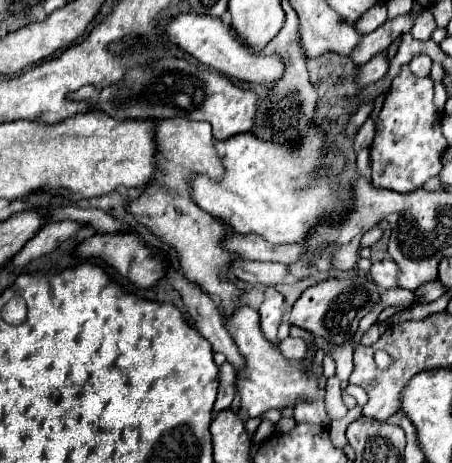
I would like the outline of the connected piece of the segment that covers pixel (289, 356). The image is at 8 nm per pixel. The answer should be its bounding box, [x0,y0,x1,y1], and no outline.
[279,337,307,361]

